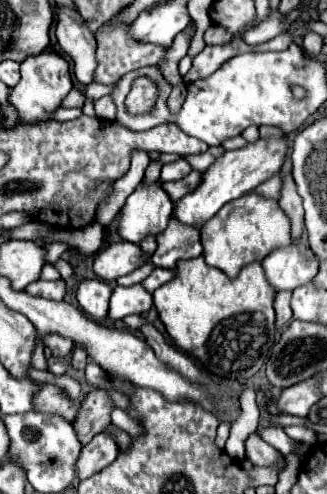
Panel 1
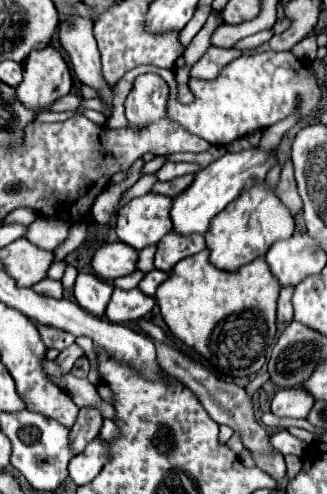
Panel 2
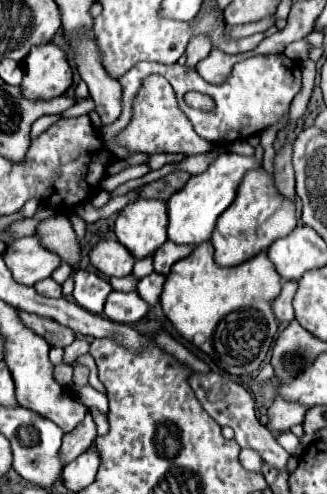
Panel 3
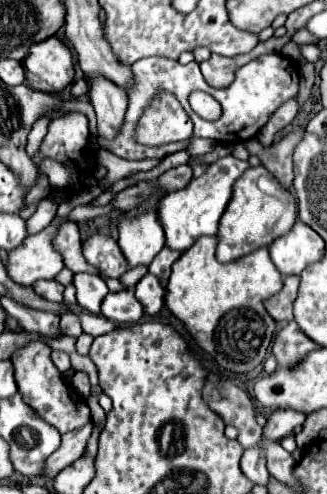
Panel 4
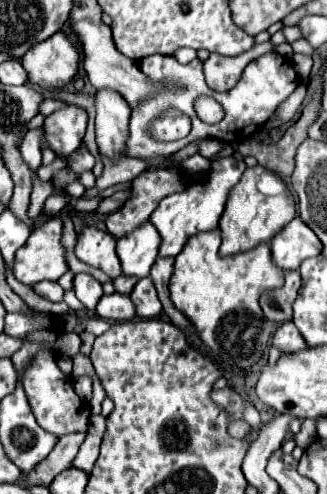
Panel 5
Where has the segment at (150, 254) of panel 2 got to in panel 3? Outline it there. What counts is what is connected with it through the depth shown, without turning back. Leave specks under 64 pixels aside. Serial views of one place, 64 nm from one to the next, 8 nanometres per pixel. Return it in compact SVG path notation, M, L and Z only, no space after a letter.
M140 260L140 262L136 262L136 264L134 264L132 276L134 276L136 280L140 280L140 278L148 276L152 270L154 270L154 268L152 268L152 260Z

